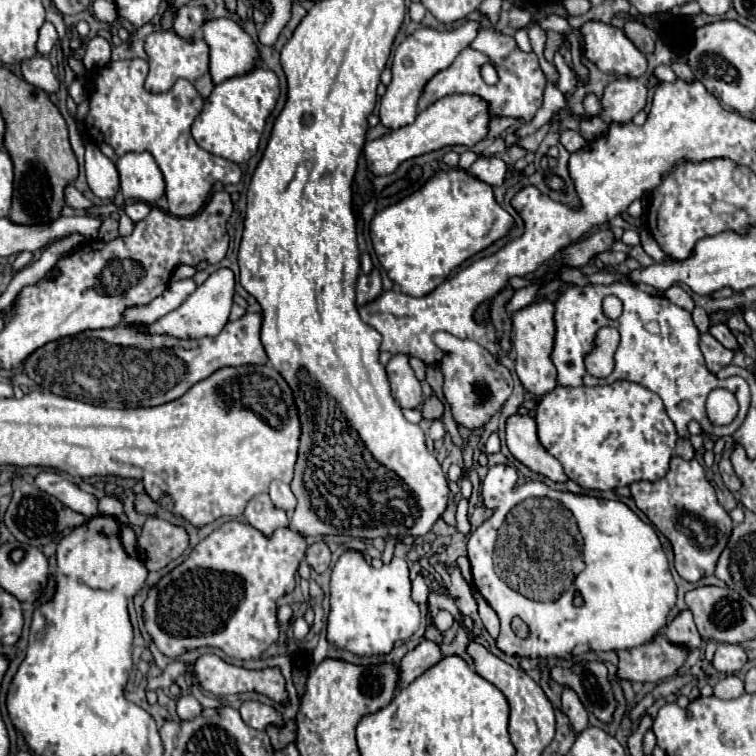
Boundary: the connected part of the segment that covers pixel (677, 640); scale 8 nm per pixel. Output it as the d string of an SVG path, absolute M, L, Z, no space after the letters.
M681 611L673 619L673 623L667 627L665 637L675 645L683 645L683 649L687 649L689 653L701 645L701 637L699 637L697 627L693 623L691 611Z

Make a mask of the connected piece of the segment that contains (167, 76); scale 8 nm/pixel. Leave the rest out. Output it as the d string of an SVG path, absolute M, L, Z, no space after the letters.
M159 31L159 33L151 33L147 37L145 51L149 55L149 75L145 79L145 89L147 91L165 93L173 87L173 83L177 79L187 79L201 93L203 99L207 99L211 95L215 85L209 77L209 47L203 39L185 41L173 31Z

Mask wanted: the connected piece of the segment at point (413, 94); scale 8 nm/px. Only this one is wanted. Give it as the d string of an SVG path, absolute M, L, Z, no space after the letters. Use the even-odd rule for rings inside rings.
M467 21L465 25L451 31L437 31L437 29L423 27L407 35L393 55L393 67L391 67L393 79L387 85L387 93L383 95L383 101L381 101L381 123L391 129L399 129L403 125L413 123L417 117L417 101L423 95L427 81L433 79L439 71L447 69L455 61L455 57L465 47L469 47L469 43L477 37L479 29L481 29L481 21ZM405 57L411 59L411 67L403 65Z

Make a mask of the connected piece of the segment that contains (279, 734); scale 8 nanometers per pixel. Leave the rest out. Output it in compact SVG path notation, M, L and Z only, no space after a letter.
M287 721L287 725L283 729L279 727L267 727L267 735L271 737L271 745L275 751L281 751L285 749L293 739L295 739L295 721Z

